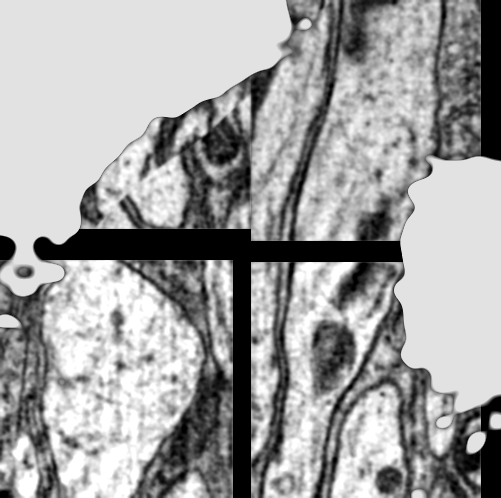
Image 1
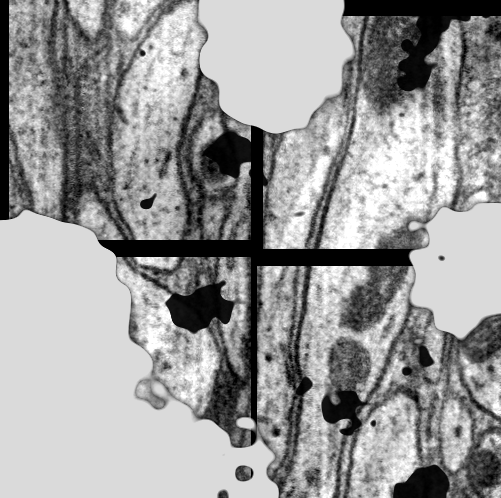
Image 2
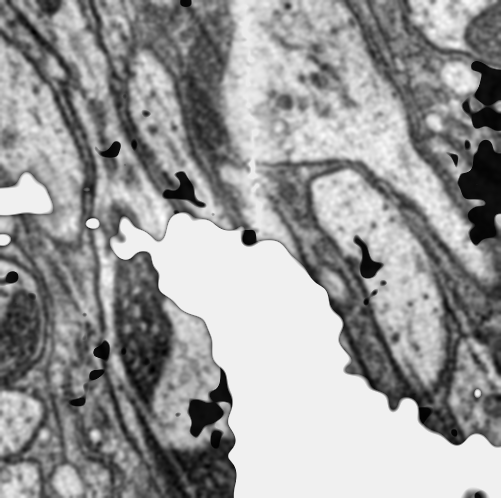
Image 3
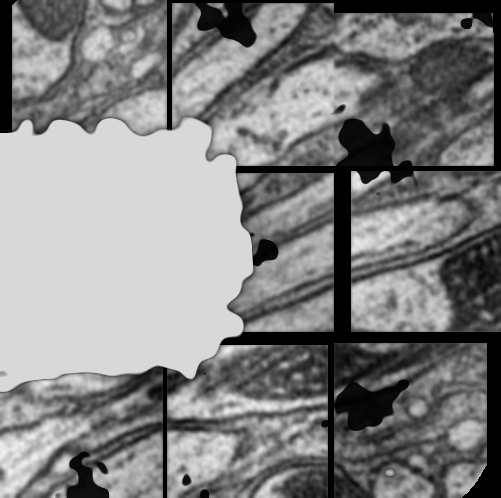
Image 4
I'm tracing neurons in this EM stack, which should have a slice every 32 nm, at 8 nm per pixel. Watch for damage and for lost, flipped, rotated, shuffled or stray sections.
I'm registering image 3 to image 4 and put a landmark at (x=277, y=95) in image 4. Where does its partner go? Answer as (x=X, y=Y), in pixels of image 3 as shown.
(x=405, y=264)

